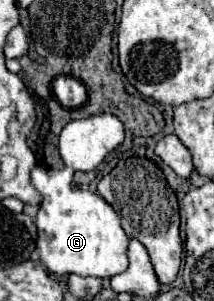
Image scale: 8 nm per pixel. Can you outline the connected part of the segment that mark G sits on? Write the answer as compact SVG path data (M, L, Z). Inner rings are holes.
M36 167L32 173L32 185L42 195L40 211L36 215L38 227L38 255L44 267L54 275L82 275L112 279L128 267L128 237L120 227L116 211L98 195L72 187L74 171L70 167L54 171L48 167Z

